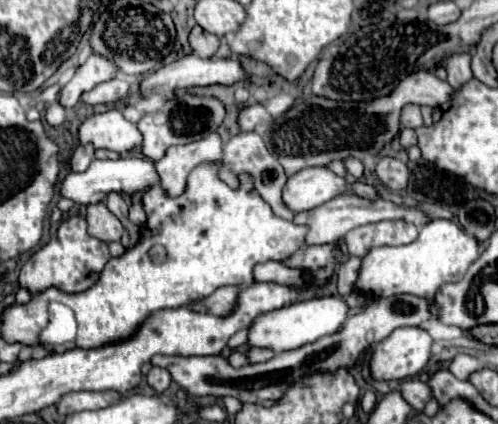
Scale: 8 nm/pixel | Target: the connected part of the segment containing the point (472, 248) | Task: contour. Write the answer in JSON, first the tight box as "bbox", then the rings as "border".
{"bbox":[355,220,481,300],"border":[[[433,220],[421,228],[415,242],[405,246],[381,246],[371,248],[361,258],[361,270],[355,280],[355,290],[381,298],[397,294],[415,294],[431,300],[435,292],[447,282],[459,282],[471,262],[481,254],[475,238],[463,234],[455,222]]]}

